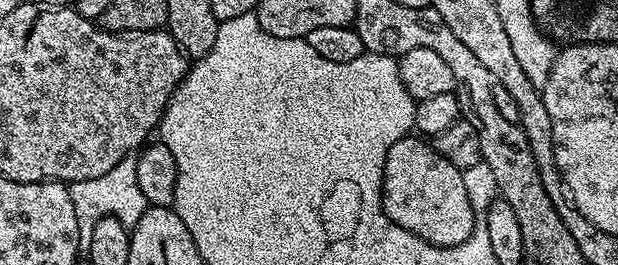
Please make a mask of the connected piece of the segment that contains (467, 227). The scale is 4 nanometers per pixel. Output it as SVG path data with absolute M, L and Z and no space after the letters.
M411 134L402 136L387 148L383 171L383 213L397 226L441 249L466 244L475 231L476 220L462 174L463 169L453 166L453 162L443 157L426 139Z

